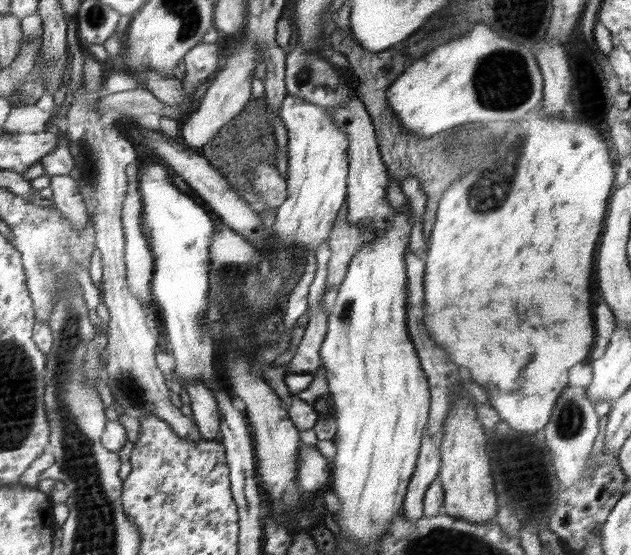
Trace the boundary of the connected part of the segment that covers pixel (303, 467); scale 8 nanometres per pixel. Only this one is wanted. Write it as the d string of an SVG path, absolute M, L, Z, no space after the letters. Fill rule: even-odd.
M314 446L301 447L297 464L297 485L304 487L306 492L322 489L328 483L328 478L331 478L328 459Z

